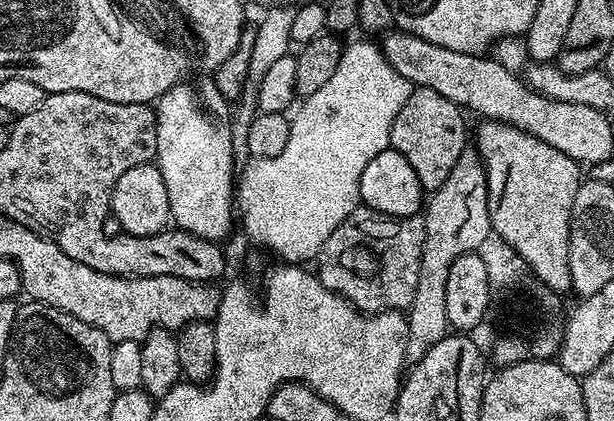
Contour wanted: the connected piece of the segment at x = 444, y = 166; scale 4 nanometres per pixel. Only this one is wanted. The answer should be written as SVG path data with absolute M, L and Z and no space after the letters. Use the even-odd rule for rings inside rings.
M416 86L412 94L405 101L405 108L401 108L397 114L399 125L397 127L397 148L409 164L413 164L413 172L417 172L417 180L422 184L424 191L434 192L449 180L449 172L457 164L461 152L468 149L467 126L463 123L464 111L456 103L451 103L440 92L435 92L433 88Z

